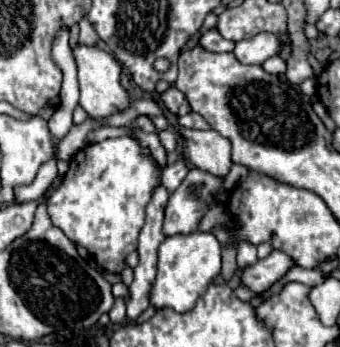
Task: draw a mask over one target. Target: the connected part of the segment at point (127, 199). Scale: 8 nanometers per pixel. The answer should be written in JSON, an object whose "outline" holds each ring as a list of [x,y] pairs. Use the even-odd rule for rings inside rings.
{"outline":[[[110,138],[98,144],[88,144],[72,156],[70,170],[48,198],[48,214],[54,226],[58,226],[76,246],[84,246],[100,268],[112,274],[120,274],[126,268],[126,256],[138,246],[138,234],[146,218],[144,210],[158,186],[160,168],[154,158],[148,158],[148,154],[142,152],[134,138]]]}

